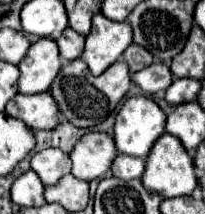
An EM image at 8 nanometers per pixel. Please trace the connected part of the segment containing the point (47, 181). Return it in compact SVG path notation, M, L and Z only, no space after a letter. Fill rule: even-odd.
M43 149L31 157L31 169L43 179L43 185L49 187L71 173L71 159L61 149Z

